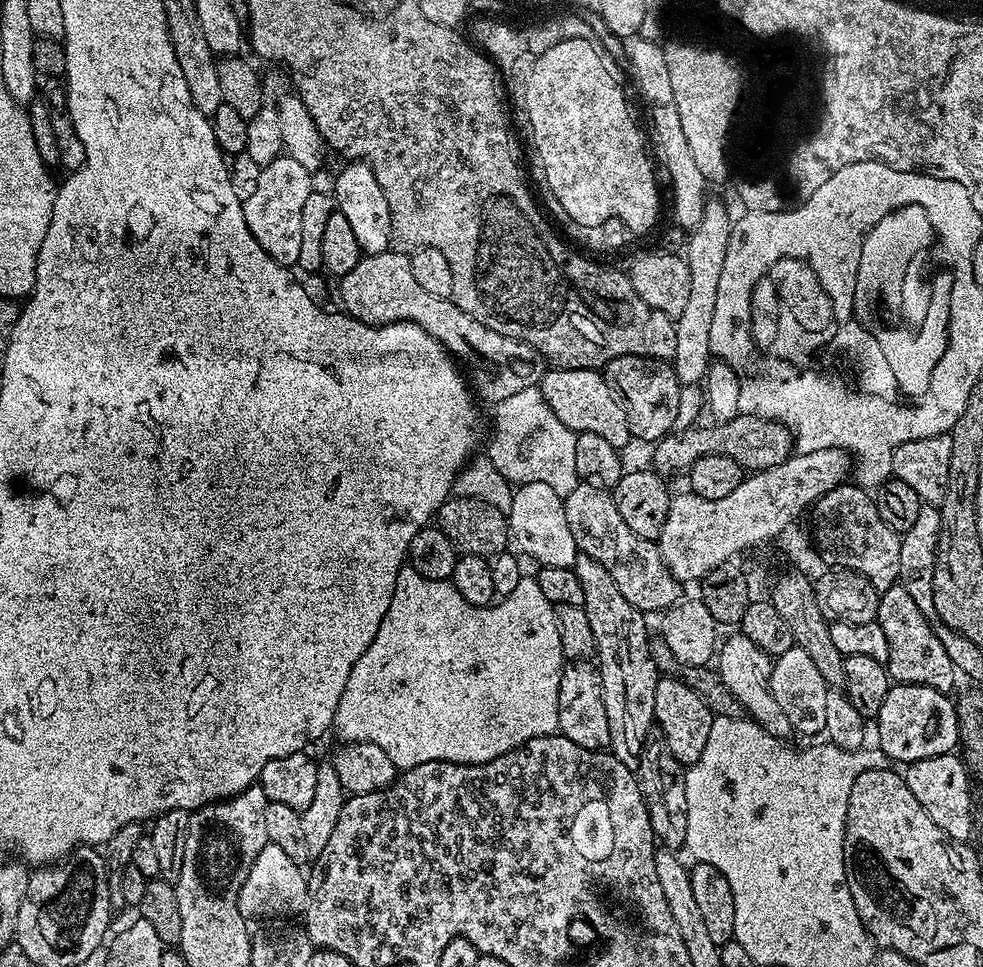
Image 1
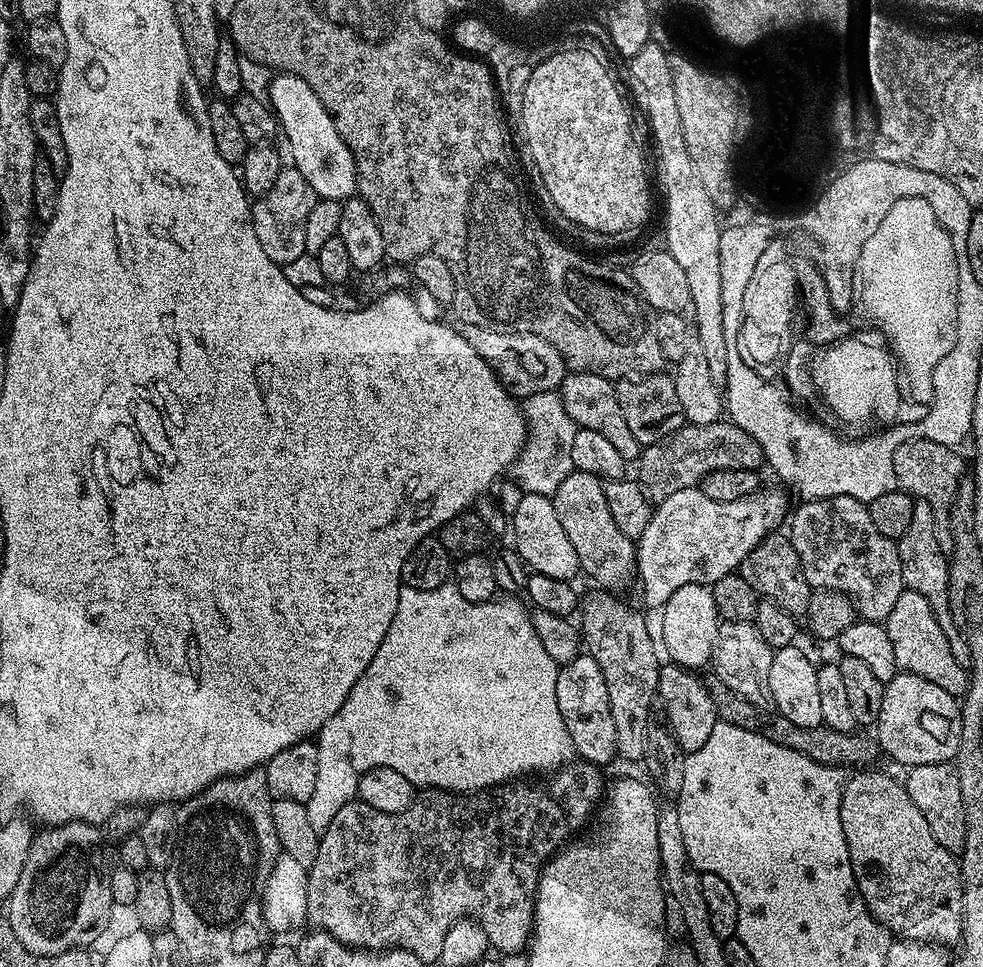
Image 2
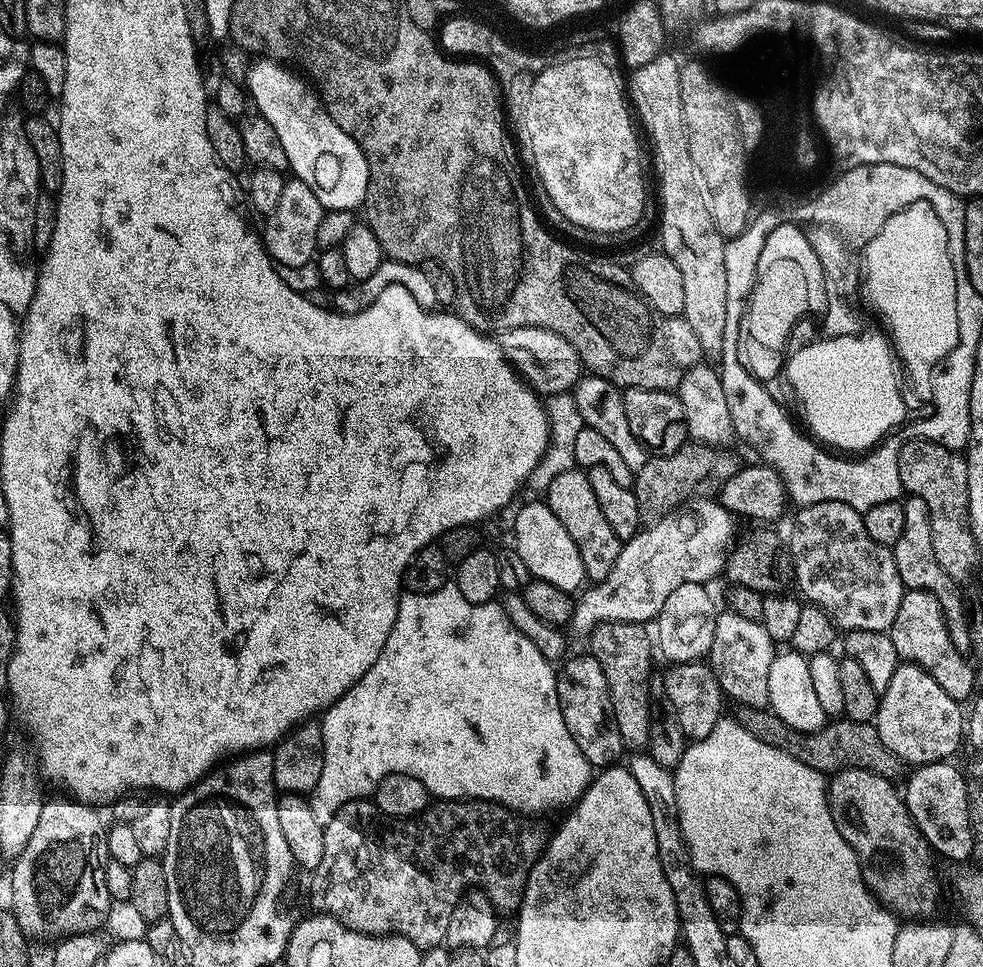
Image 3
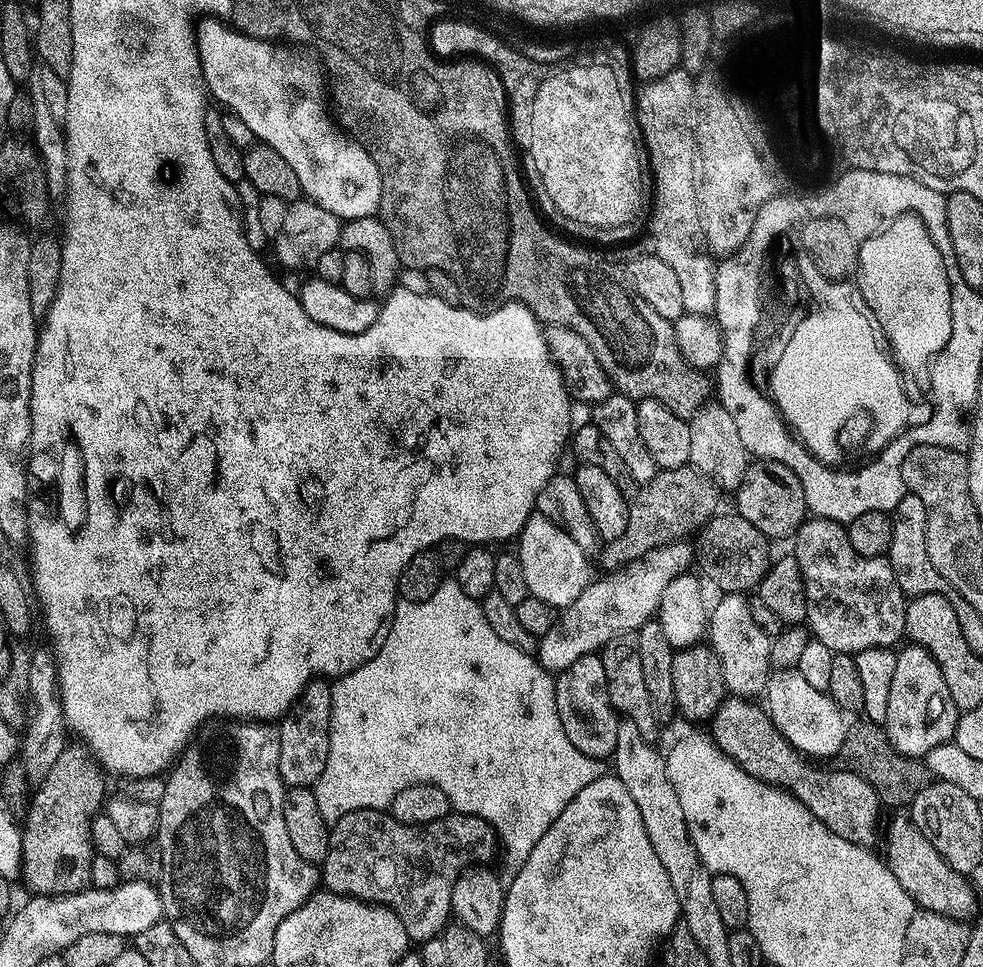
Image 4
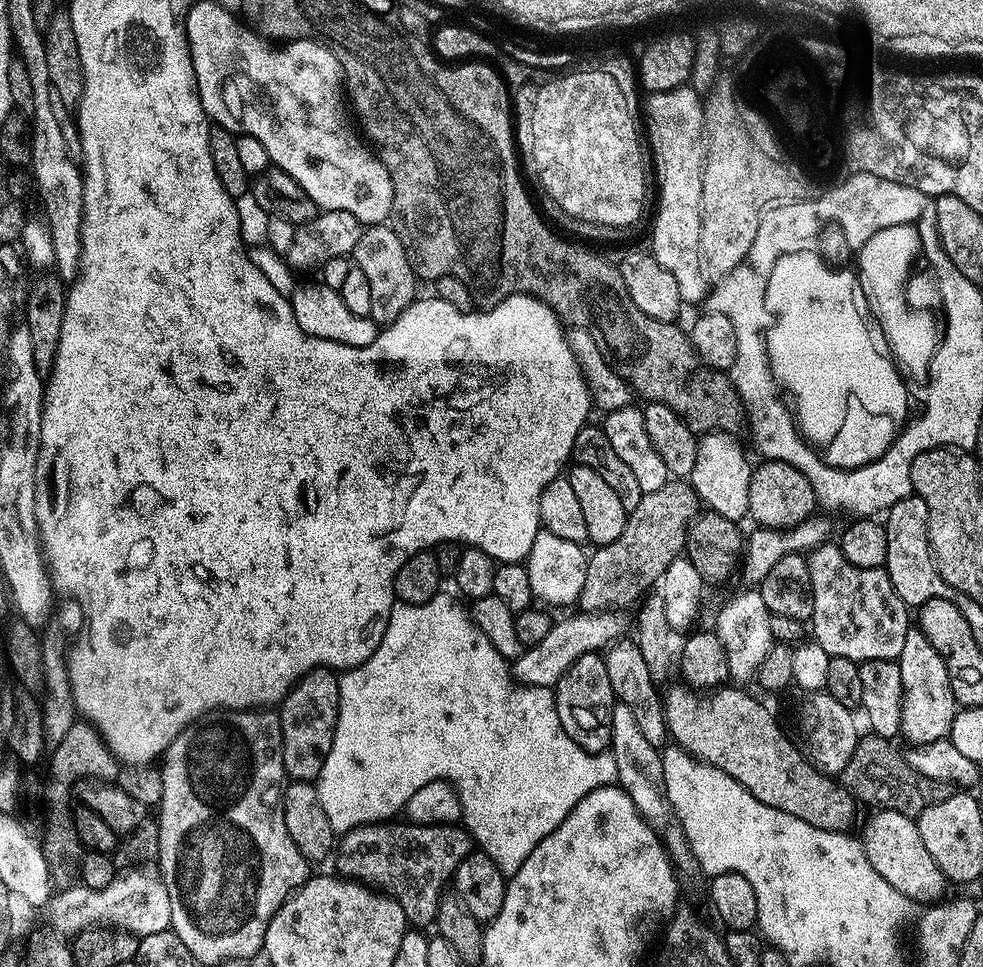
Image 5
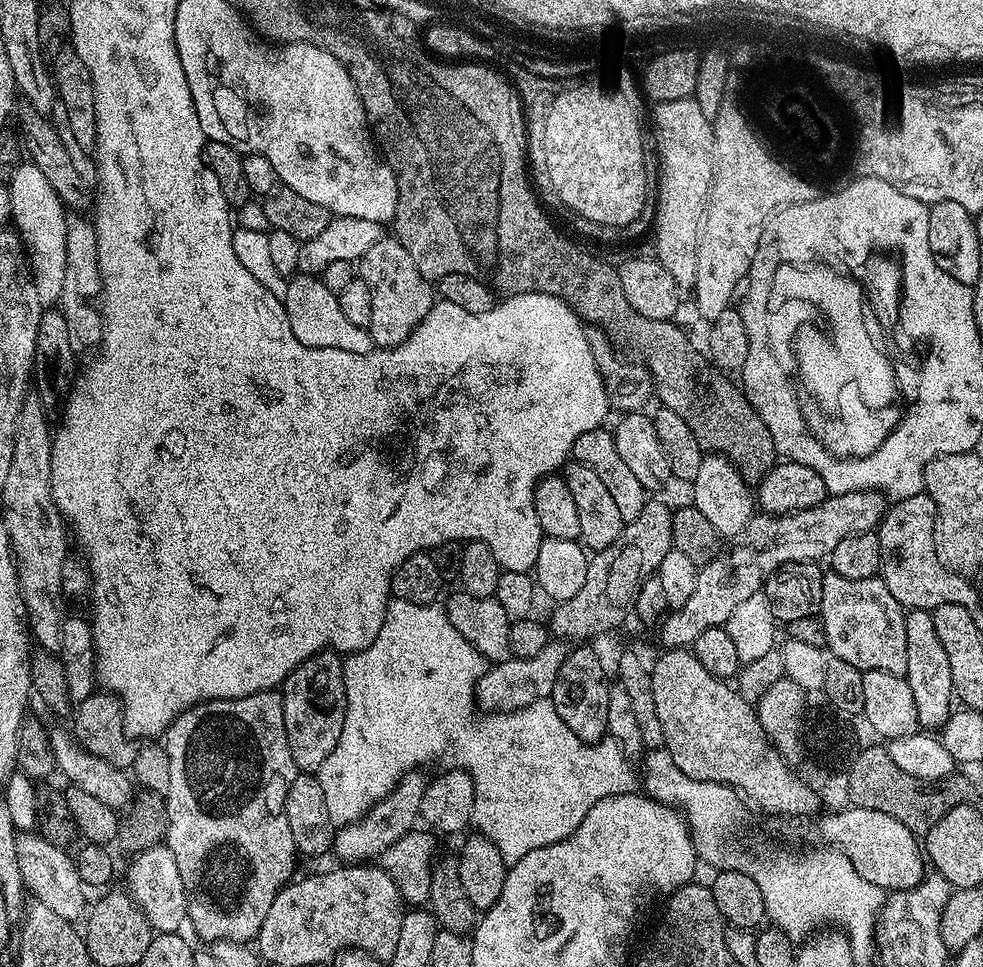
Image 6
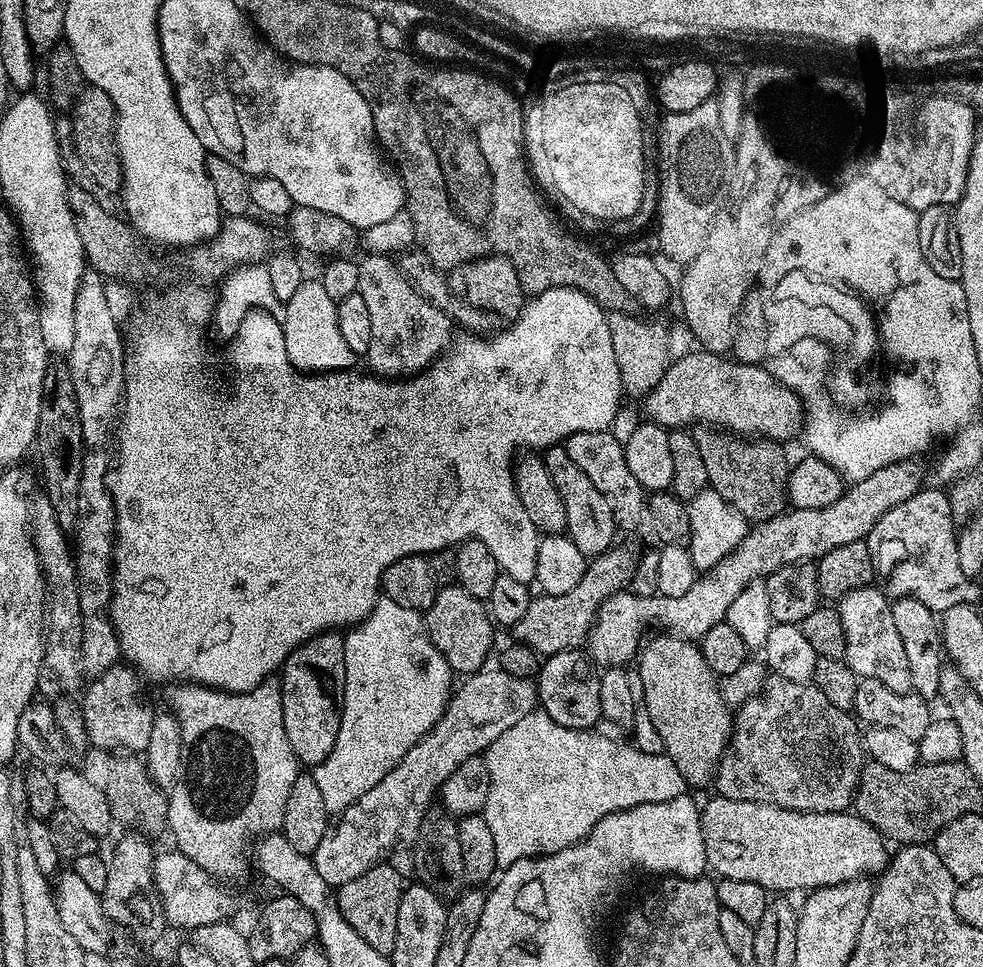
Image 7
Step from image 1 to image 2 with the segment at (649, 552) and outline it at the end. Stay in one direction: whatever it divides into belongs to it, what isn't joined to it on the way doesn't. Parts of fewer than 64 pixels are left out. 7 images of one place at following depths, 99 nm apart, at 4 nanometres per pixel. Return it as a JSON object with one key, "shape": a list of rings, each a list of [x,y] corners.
{"shape":[[[573,470],[564,478],[555,493],[551,495],[554,510],[558,510],[558,522],[578,554],[580,571],[593,580],[593,585],[604,590],[616,590],[619,584],[633,579],[636,570],[636,544],[622,530],[618,530],[606,506],[606,494],[600,477]]]}

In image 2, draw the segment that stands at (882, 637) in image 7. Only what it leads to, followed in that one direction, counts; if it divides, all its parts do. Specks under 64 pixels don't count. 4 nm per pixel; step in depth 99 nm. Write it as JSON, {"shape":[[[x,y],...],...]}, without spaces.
{"shape":[[[835,496],[797,505],[790,516],[790,539],[808,585],[814,590],[841,592],[852,601],[861,620],[887,620],[898,594],[905,590],[897,541],[878,534],[867,503],[858,498]]]}

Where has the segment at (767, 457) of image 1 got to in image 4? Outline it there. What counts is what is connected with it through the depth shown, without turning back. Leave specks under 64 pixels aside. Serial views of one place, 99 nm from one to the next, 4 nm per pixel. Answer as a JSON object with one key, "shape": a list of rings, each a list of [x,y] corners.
{"shape":[[[685,466],[683,468],[665,468],[663,470],[657,471],[656,477],[652,479],[652,481],[648,484],[643,485],[637,491],[636,495],[631,497],[629,506],[628,506],[628,521],[626,522],[626,534],[622,534],[622,538],[618,538],[617,540],[609,540],[607,543],[603,545],[602,551],[599,553],[598,559],[601,560],[602,563],[605,564],[605,569],[615,570],[625,564],[628,564],[631,560],[639,559],[640,557],[646,555],[646,553],[651,552],[654,548],[660,548],[663,544],[670,544],[673,542],[683,541],[692,530],[699,530],[704,527],[705,524],[708,523],[709,520],[712,519],[713,516],[717,515],[718,508],[716,508],[716,503],[719,502],[721,493],[718,491],[715,484],[713,484],[712,480],[708,476],[703,476],[699,470],[691,466]]]}

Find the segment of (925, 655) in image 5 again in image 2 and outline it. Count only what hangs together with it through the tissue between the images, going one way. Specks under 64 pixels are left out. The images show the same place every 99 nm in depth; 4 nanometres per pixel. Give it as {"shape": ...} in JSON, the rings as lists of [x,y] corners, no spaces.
{"shape":[[[897,671],[895,678],[885,683],[874,736],[883,755],[885,752],[893,756],[908,768],[955,761],[962,738],[960,704],[957,697],[946,694],[942,686],[926,682],[926,678],[918,678],[918,674]]]}

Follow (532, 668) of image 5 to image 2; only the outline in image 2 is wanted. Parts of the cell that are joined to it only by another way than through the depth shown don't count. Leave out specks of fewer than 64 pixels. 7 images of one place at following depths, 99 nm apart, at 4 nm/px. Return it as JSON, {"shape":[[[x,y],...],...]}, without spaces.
{"shape":[[[764,486],[751,492],[746,498],[738,498],[734,502],[714,502],[710,498],[706,498],[706,494],[700,491],[699,487],[674,490],[674,494],[663,497],[655,505],[650,522],[636,544],[635,575],[638,580],[640,576],[640,592],[644,595],[645,604],[643,607],[659,610],[664,607],[670,594],[674,594],[674,590],[678,590],[678,586],[690,586],[691,584],[711,586],[717,584],[722,578],[733,575],[746,558],[746,554],[758,542],[773,535],[779,529],[776,527],[783,520],[785,523],[790,512],[790,504],[788,508],[788,500],[784,497],[783,492],[785,489],[780,488]]]}

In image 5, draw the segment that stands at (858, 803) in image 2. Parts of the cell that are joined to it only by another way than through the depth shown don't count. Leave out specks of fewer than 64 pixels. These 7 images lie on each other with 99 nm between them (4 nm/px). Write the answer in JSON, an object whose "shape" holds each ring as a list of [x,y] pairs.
{"shape":[[[687,686],[669,687],[664,701],[664,717],[668,723],[668,735],[677,740],[683,751],[691,752],[697,760],[720,768],[730,778],[734,778],[743,788],[750,790],[758,802],[766,802],[766,806],[774,806],[786,810],[786,814],[794,814],[794,818],[802,818],[810,822],[810,826],[818,826],[827,832],[847,833],[848,828],[856,820],[858,801],[839,779],[829,773],[822,772],[812,765],[799,747],[788,741],[788,736],[776,725],[772,712],[764,704],[759,704],[750,693],[744,692],[740,686],[724,686],[713,691],[709,700],[703,700],[703,695],[697,694]]]}

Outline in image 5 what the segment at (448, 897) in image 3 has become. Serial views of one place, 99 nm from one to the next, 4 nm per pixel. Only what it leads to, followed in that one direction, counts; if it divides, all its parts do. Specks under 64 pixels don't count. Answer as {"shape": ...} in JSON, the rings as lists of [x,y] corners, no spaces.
{"shape":[[[411,822],[362,824],[343,833],[334,848],[335,871],[345,880],[355,880],[398,902],[409,925],[431,925],[441,896],[455,877],[462,858],[474,851],[468,829],[454,824],[414,824]]]}

